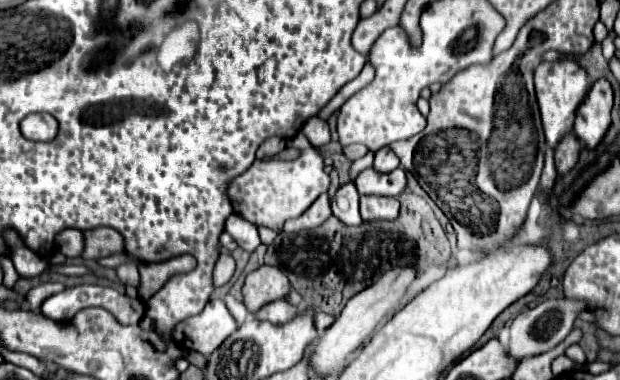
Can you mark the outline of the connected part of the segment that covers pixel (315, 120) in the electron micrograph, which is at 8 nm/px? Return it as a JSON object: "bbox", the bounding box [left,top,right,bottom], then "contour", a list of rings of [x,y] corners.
{"bbox":[302,117,330,145],"contour":[[[312,117],[304,123],[302,133],[308,137],[308,141],[312,145],[326,145],[330,141],[330,131],[328,131],[328,123],[320,117]]]}

